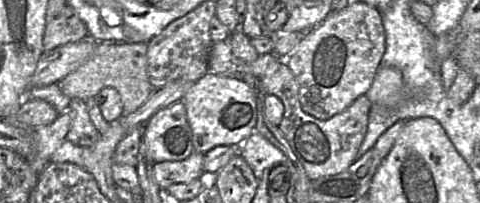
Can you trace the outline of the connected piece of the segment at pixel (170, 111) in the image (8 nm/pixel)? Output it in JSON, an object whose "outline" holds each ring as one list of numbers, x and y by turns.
{"outline":[[182,101,158,110,143,126,146,157,154,163,181,161,193,152,192,132]]}

